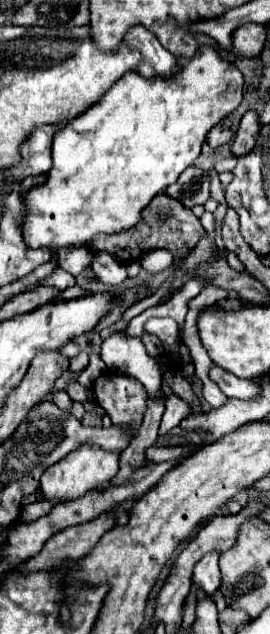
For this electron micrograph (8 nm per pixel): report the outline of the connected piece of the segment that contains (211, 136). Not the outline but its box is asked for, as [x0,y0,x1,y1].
[206,126,232,148]

